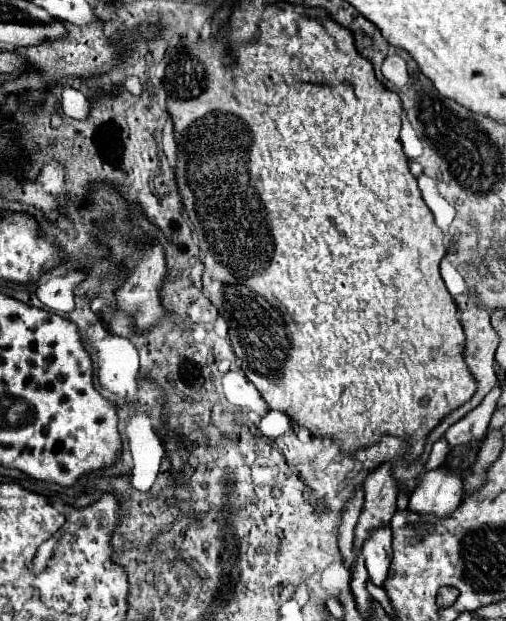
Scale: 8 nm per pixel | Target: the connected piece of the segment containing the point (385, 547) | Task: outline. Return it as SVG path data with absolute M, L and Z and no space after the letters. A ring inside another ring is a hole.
M391 527L375 529L363 545L363 555L365 555L369 579L377 587L383 587L383 583L389 575L391 553L393 553L393 549L391 549Z

